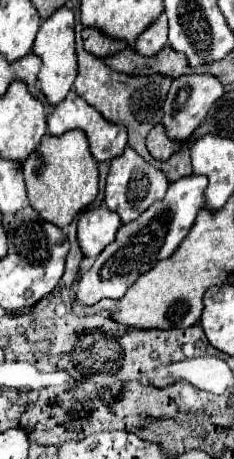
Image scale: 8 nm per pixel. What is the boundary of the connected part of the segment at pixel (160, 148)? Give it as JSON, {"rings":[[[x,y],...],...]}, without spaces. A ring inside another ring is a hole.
{"rings":[[[157,124],[151,128],[149,136],[147,136],[147,150],[157,158],[157,160],[167,160],[173,152],[177,152],[177,148],[181,150],[185,144],[179,140],[169,140],[169,136],[165,136],[165,126]]]}

